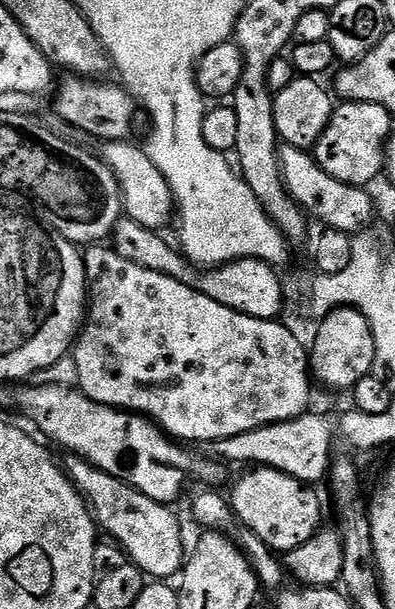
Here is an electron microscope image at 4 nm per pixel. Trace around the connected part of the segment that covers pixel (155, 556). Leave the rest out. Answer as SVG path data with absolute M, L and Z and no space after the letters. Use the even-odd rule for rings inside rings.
M71 457L68 458L68 463L65 463L65 470L67 473L68 479L71 480L72 483L75 484L76 489L79 491L79 494L83 496L84 499L87 501L87 506L91 508L92 516L98 524L100 528L103 527L105 530L108 531L109 534L112 535L114 542L118 544L120 548L125 552L128 560L130 562L134 563L136 567L139 568L140 571L143 572L144 576L150 577L152 580L155 581L171 581L182 572L183 570L183 564L185 562L185 547L183 551L183 531L181 528L179 528L179 519L177 516L174 515L173 512L171 512L172 508L168 506L168 504L165 503L158 503L157 501L153 501L149 497L145 497L145 493L141 493L137 488L130 487L127 483L122 483L117 477L113 477L109 473L105 473L104 471L98 471L97 468L95 468L92 463L86 463L84 459L78 458L78 457Z

